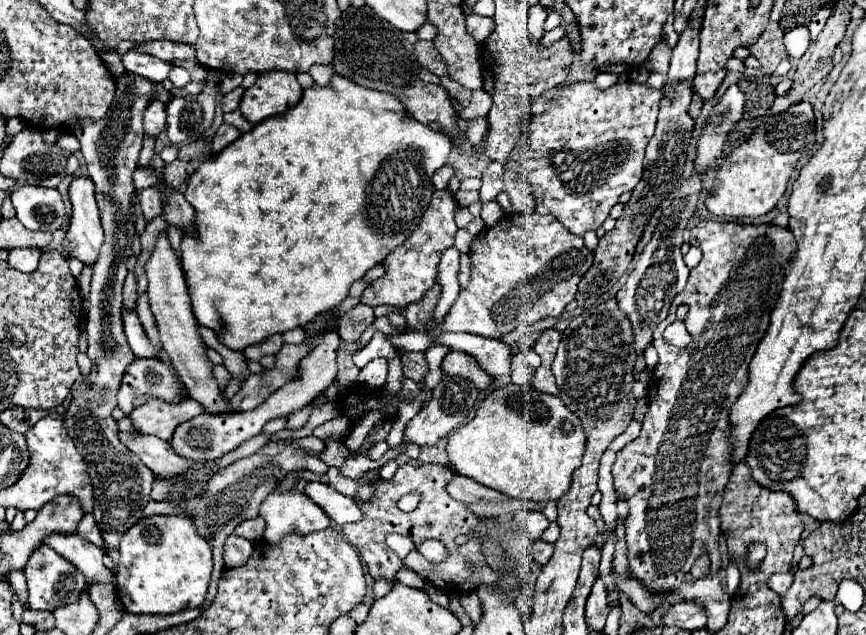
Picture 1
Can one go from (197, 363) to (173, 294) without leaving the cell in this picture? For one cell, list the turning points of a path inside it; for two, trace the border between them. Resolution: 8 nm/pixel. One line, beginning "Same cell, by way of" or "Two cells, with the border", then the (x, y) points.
Same cell, by way of (187, 329)

